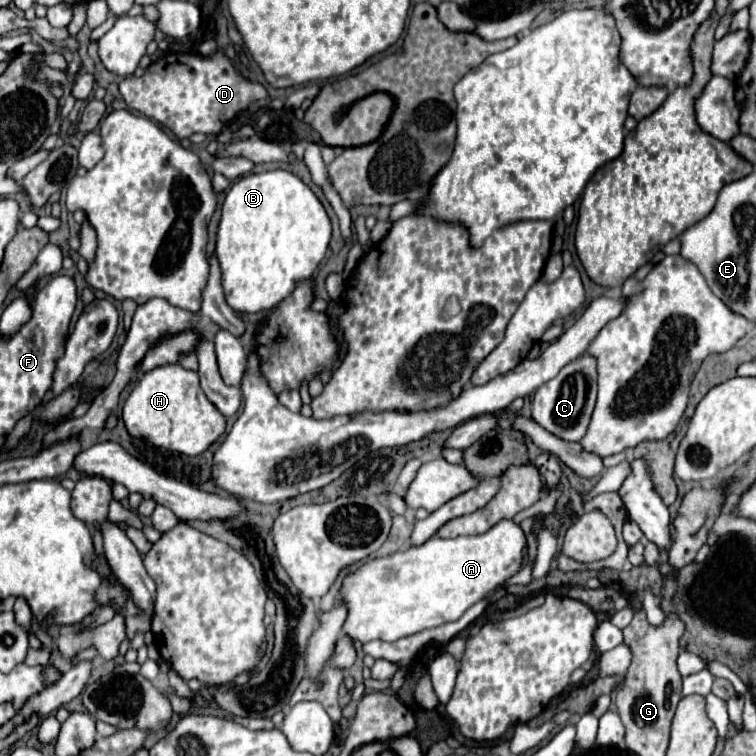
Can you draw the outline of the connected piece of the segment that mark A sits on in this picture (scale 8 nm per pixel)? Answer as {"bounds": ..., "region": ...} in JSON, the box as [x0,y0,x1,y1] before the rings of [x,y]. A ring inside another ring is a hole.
{"bounds":[340,521,526,643],"region":[[[500,521],[490,531],[472,537],[456,537],[456,539],[440,539],[430,537],[422,545],[414,545],[384,557],[376,557],[356,571],[348,573],[342,579],[340,601],[346,605],[346,621],[342,625],[342,633],[348,635],[356,643],[368,643],[372,639],[380,641],[396,641],[418,631],[438,627],[448,621],[456,621],[464,615],[468,607],[478,603],[486,593],[502,585],[508,577],[520,571],[522,549],[526,545],[524,531],[514,521]]]}

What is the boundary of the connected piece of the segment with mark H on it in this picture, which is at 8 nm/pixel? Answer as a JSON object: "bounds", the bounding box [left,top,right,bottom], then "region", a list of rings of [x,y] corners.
{"bounds":[122,363,226,457],"region":[[[178,363],[160,365],[146,371],[128,395],[122,419],[132,437],[146,439],[154,447],[196,457],[204,453],[226,431],[226,417],[208,401],[198,383],[198,373]]]}

